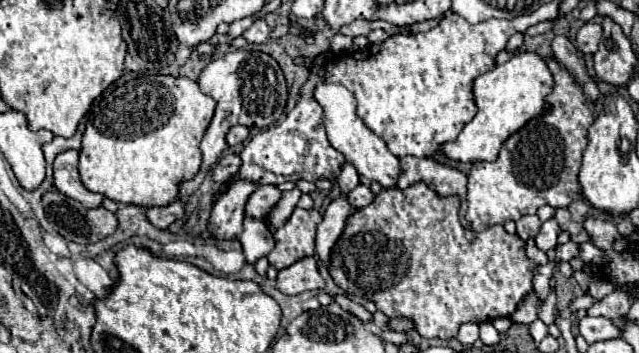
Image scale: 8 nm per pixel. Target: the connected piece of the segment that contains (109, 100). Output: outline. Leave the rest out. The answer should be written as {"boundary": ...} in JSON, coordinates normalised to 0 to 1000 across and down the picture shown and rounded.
{"boundary":[[[218,215],[211,227],[202,227],[199,238],[192,244],[180,244],[174,255],[167,255],[164,266],[158,266],[158,278],[152,278],[152,289],[142,300],[142,317],[139,317],[139,340],[136,340],[136,368],[130,380],[130,414],[127,414],[127,431],[124,431],[124,493],[127,493],[127,510],[130,521],[146,538],[146,544],[155,544],[161,550],[164,561],[174,561],[180,572],[189,572],[189,578],[211,578],[211,584],[224,584],[224,589],[239,589],[239,584],[264,584],[268,572],[277,567],[277,550],[283,538],[283,521],[286,516],[296,516],[315,476],[315,425],[311,425],[311,408],[330,351],[330,334],[333,334],[333,317],[336,317],[336,300],[340,289],[318,266],[311,255],[311,238],[305,227],[296,227],[296,221],[274,221],[274,215]]]}

